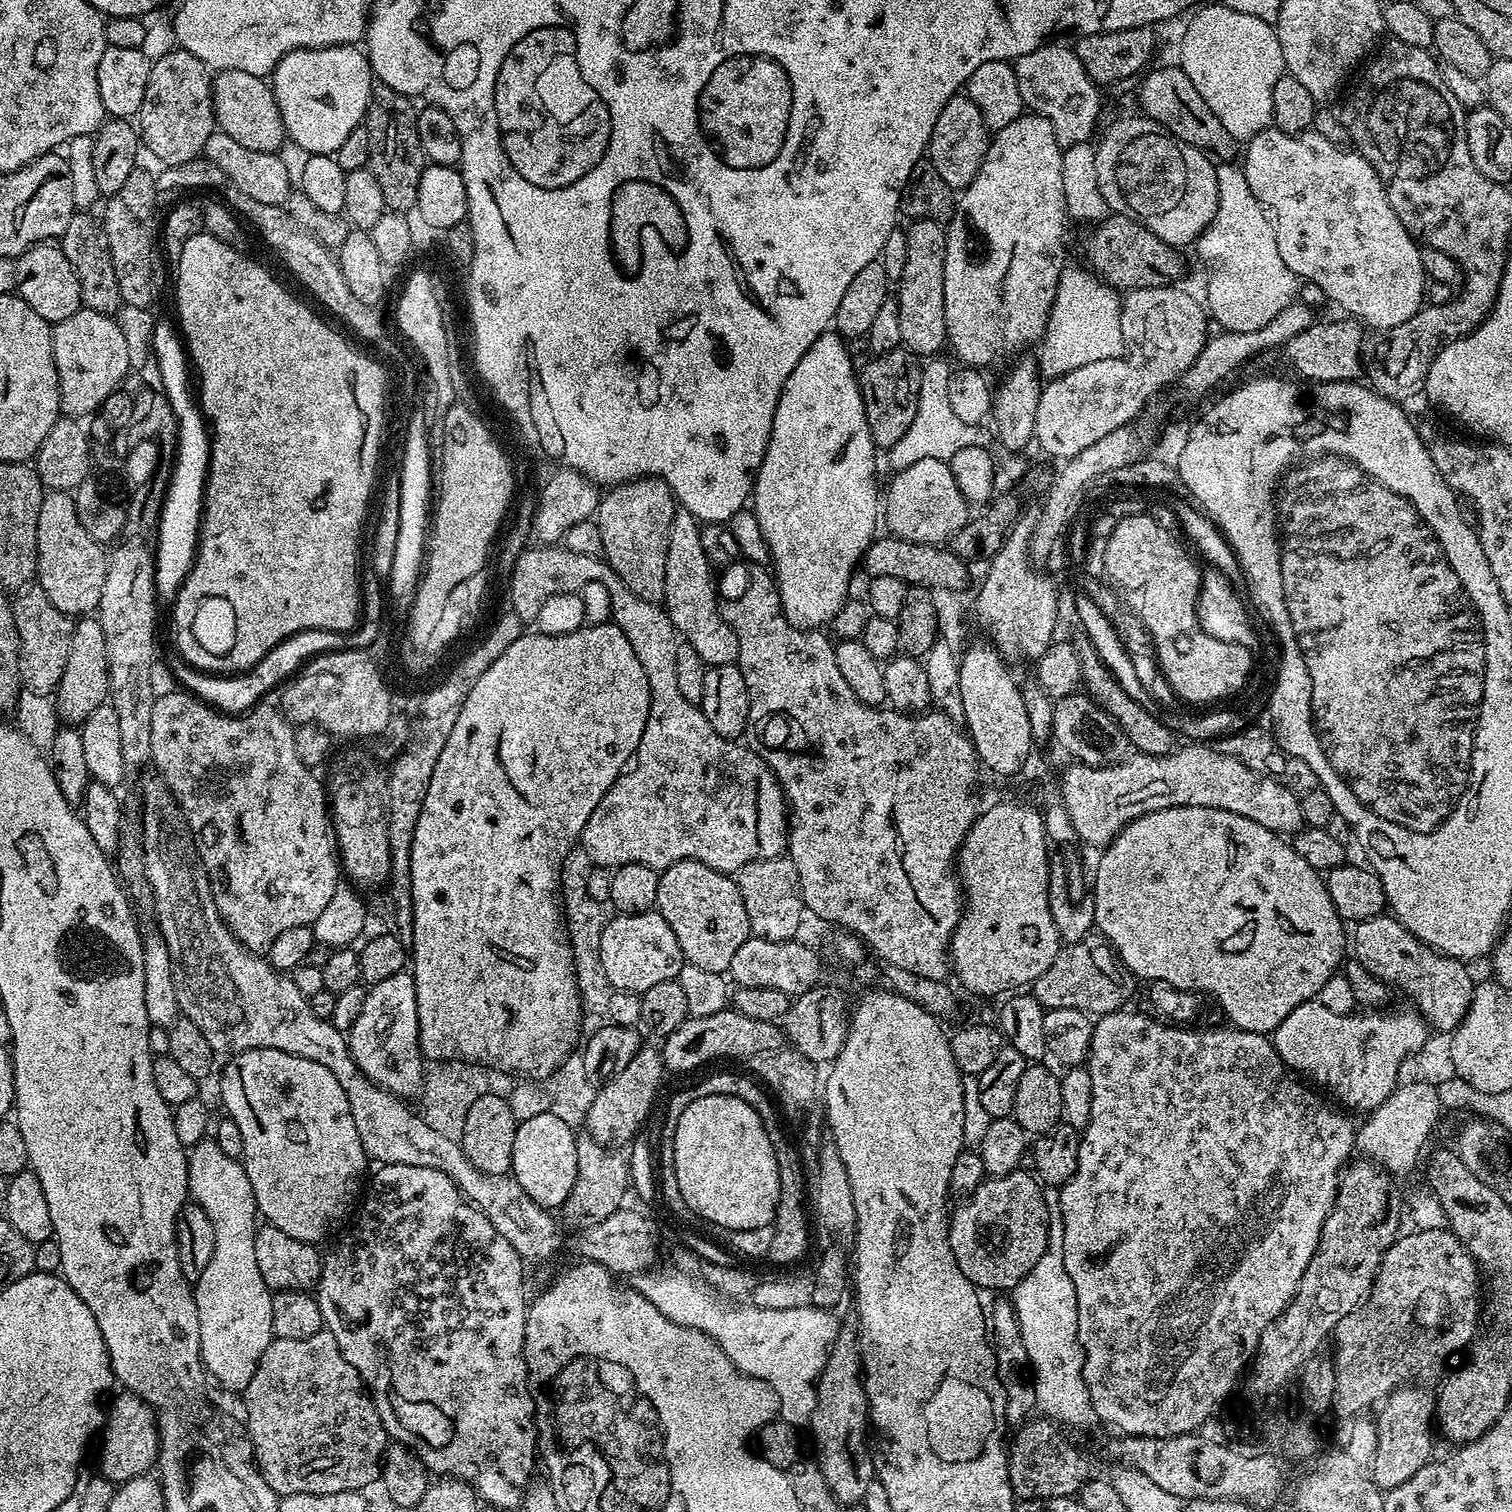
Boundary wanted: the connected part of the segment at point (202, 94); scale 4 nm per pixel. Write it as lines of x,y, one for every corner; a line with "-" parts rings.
175,50
176,52
164,52
160,57
155,57
152,60
152,69
150,70
150,78
146,82
146,94
142,98
142,106
138,113
138,136
144,144
157,156
161,161
161,165
167,166
169,164
181,164
182,162
190,162
191,160
197,159
203,153
204,147
206,146
206,138
210,138
210,134
216,128
216,115
212,113
212,93
210,91
212,87
213,77
210,75
210,69
207,64
203,64
198,58
194,58
194,54
185,52
183,50

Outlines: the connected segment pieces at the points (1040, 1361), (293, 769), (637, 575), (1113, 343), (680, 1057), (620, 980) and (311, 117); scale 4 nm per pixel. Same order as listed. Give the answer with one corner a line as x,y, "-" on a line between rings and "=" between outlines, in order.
1045,1191
1044,1201
1048,1204
1048,1222
1052,1225
1048,1230
1046,1250
1042,1258
1038,1258
1034,1270
1011,1289
1010,1299
1018,1318
1022,1342
1026,1342
1036,1408
1065,1429
1088,1428
1097,1423
1097,1418
1084,1381
1084,1351
1078,1342
1078,1302
1074,1282
1070,1282
1062,1258
1064,1231
1058,1227
1062,1222
1059,1191
=
175,690
155,697
150,727
151,767
156,767
155,775
164,781
164,785
176,797
176,803
180,806
180,815
195,829
196,851
199,852
200,860
204,863
208,877
212,880
212,897
218,914
226,922
228,929
251,952
257,954
267,953
268,947
274,942
274,938
278,938
278,934
282,934
282,930
291,930
294,926
311,926
318,918
318,914
322,914
322,910
330,906
334,898
334,890
342,884
336,833
332,830
330,804
326,799
325,785
316,777
317,773
307,768
302,758
298,758
296,733
293,725
288,725
289,717
277,705
276,709
274,705
268,703
261,702
246,712
229,714
213,708
211,704
205,704
199,696
193,696
187,690
=
642,476
638,480
628,480
625,484
609,487
600,497
600,506
596,509
595,521
602,534
602,556
608,565
622,578
622,582
638,598
651,604
660,604
666,594
666,554
670,542
670,526
672,515
676,513
678,500
666,486
664,480
656,476
=
1065,267
1038,351
1039,367
1048,378
1064,376
1070,370
1078,370
1078,366
1090,366
1090,362
1123,357
1126,352
1126,320
1122,315
1121,293
1087,267
=
725,1010
706,1014
706,1018
689,1016
678,1030
663,1037
662,1044
664,1066
669,1073
692,1072
715,1056
733,1056
744,1062
754,1054
762,1054
762,1050
778,1050
785,1047
786,1037
779,1023
758,1022
758,1018
746,1018
746,1014
=
653,910
638,914
616,914
609,919
606,930
602,930
602,946
600,947
602,970
606,970
606,978
610,978
610,986
617,992
635,992
637,994
650,990
650,986
658,986
658,982
677,979
680,967
685,964
684,955
678,946
678,938
674,938
674,930
=
343,44
329,48
299,48
286,53
273,69
270,83
287,139
291,143
293,140
304,154
330,156
336,153
338,146
342,146
350,130
361,127
370,102
374,77
367,55
359,47

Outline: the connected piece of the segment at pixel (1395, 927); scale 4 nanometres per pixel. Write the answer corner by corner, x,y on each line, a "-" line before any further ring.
1381,914
1369,920
1359,921
1355,928
1356,933
1353,936
1351,933
1350,936
1350,952
1355,960
1362,966
1366,966
1366,970
1370,970
1370,974
1374,974
1374,978
1378,978
1383,984
1409,992
1412,995
1411,1003
1415,1011
1419,1012
1435,1031
1437,1028
1437,1033
1455,1032
1462,1018
1466,1018
1472,1001
1474,979
1472,980
1471,974
1468,973
1469,965
1465,961
1456,960
1453,956
1444,956
1441,952
1435,952
1433,948
1414,938
1414,934
1410,934
1410,930
1406,930
1406,926
1402,926
1391,914

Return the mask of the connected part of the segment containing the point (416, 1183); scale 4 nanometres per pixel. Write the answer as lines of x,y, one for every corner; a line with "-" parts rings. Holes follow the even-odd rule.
381,1164
375,1170
377,1172
374,1173
373,1176
371,1173
370,1179
367,1181
366,1191
362,1196
362,1203
358,1208
360,1217
357,1218
356,1225
354,1225
328,1253
325,1251
322,1256
320,1283
315,1289
314,1295
318,1306
322,1310
325,1329
330,1334
334,1334
334,1342
338,1342
338,1350
342,1350
346,1362
350,1362
350,1366
354,1366
354,1370
358,1370
358,1374
363,1378
364,1387
368,1389
372,1401
376,1403
376,1409
380,1415
381,1422
384,1423
384,1429
388,1431
388,1435
393,1441
411,1448
412,1451
420,1457
421,1462
428,1467
429,1473
435,1474
440,1478
464,1480
476,1491
477,1497
479,1497
485,1505
492,1505
501,1510
507,1510
507,1508
519,1509
524,1503
525,1488
533,1483
534,1476
532,1476
532,1471
538,1468
538,1433
535,1422
536,1402
532,1386
528,1382
528,1367
526,1366
526,1358
524,1357
524,1331
526,1330
526,1318
528,1317
529,1305
529,1301
527,1299
524,1300
525,1261
520,1259
518,1250
514,1250
514,1246
510,1246
510,1242
506,1242
506,1238
502,1238
502,1234
498,1234
498,1230
494,1230
494,1226
490,1226
490,1222
487,1218
482,1215
473,1204
468,1203
468,1201
464,1199
464,1195
458,1190
456,1183
446,1174
442,1174
442,1170
430,1170
430,1166
398,1166
397,1164
-
511,1384
512,1400
496,1400

